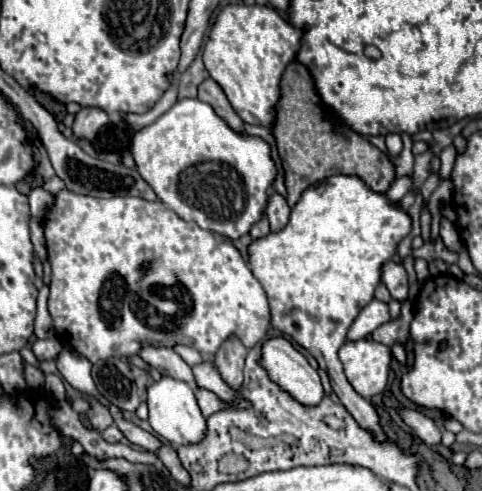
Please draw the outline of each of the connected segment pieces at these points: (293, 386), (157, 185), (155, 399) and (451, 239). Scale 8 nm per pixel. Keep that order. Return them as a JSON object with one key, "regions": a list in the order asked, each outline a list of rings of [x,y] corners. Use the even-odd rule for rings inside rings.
{"regions":[[[[274,336],[264,340],[260,350],[260,364],[262,368],[266,368],[270,380],[274,380],[274,384],[278,384],[284,392],[290,392],[290,396],[294,396],[294,400],[298,400],[302,406],[318,406],[324,398],[324,388],[318,372],[310,366],[306,356],[298,352],[286,338]]],[[[198,98],[178,100],[168,112],[164,112],[154,124],[134,134],[132,156],[138,164],[140,176],[154,188],[156,196],[174,210],[180,218],[196,222],[200,228],[236,240],[250,232],[252,224],[264,218],[274,186],[278,168],[272,160],[270,144],[258,136],[234,132],[210,104]]],[[[162,376],[158,382],[154,382],[148,388],[148,412],[150,412],[150,426],[154,428],[154,432],[158,436],[162,436],[164,440],[172,442],[174,448],[182,446],[182,444],[196,444],[204,438],[206,434],[206,418],[202,416],[198,404],[196,404],[196,396],[190,384],[182,382],[182,380],[174,380],[170,376]]],[[[442,216],[442,222],[440,222],[440,238],[444,240],[444,244],[450,248],[450,250],[454,250],[454,252],[458,252],[462,246],[460,246],[460,238],[458,238],[458,232],[456,232],[456,226],[446,218],[446,216]]]]}

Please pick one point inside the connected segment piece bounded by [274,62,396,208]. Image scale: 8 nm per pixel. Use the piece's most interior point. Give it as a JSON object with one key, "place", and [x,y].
{"place":[310,153]}

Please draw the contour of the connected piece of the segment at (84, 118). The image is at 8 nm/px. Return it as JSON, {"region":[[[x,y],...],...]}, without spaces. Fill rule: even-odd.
{"region":[[[82,108],[76,114],[74,120],[74,138],[88,138],[88,141],[93,142],[96,138],[96,132],[106,126],[110,122],[110,116],[100,110],[100,108]]]}

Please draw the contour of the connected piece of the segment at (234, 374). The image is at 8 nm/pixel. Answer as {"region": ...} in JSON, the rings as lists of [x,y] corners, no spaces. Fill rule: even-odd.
{"region":[[[230,336],[216,352],[214,356],[214,362],[222,374],[222,378],[232,386],[232,388],[238,388],[242,384],[242,364],[244,364],[244,358],[246,358],[248,350],[246,346],[236,338],[236,336]]]}

